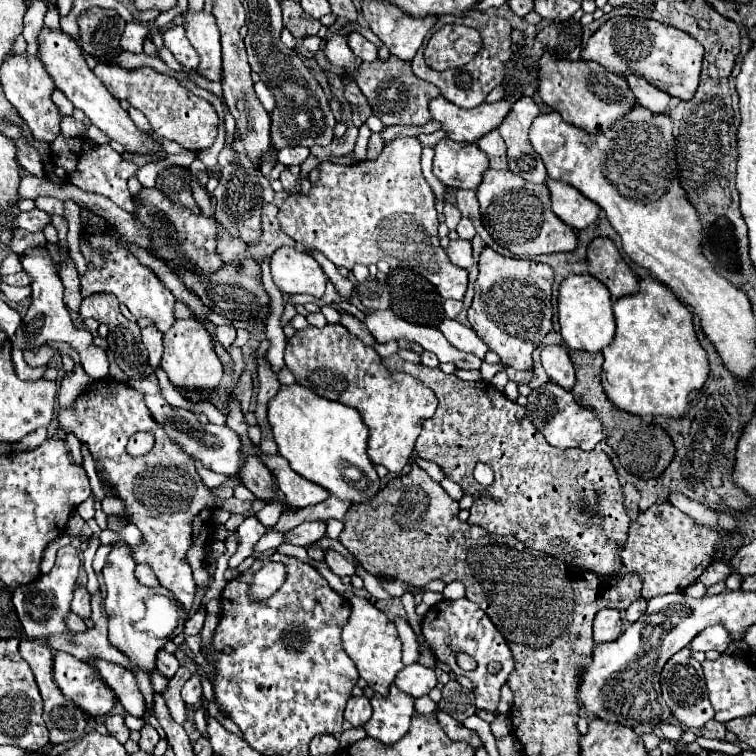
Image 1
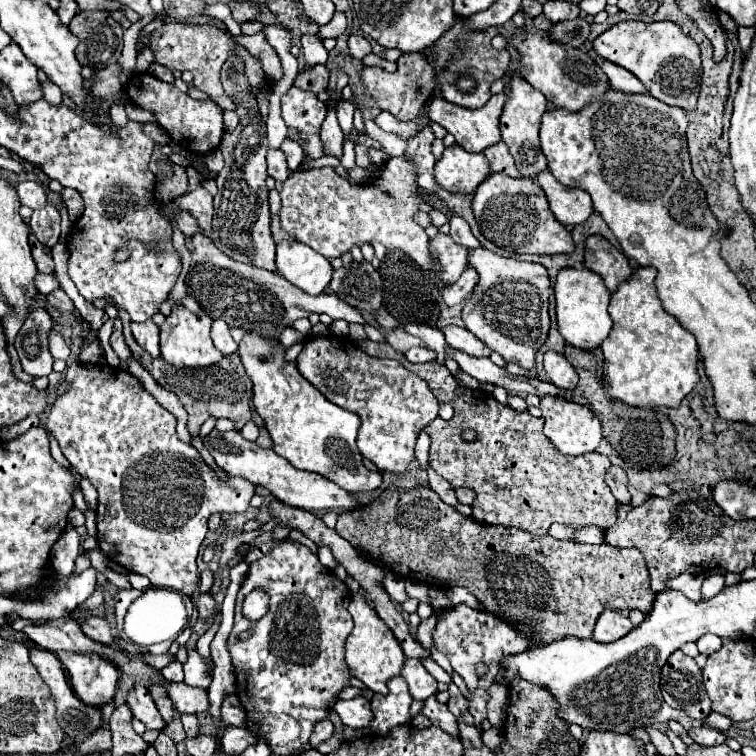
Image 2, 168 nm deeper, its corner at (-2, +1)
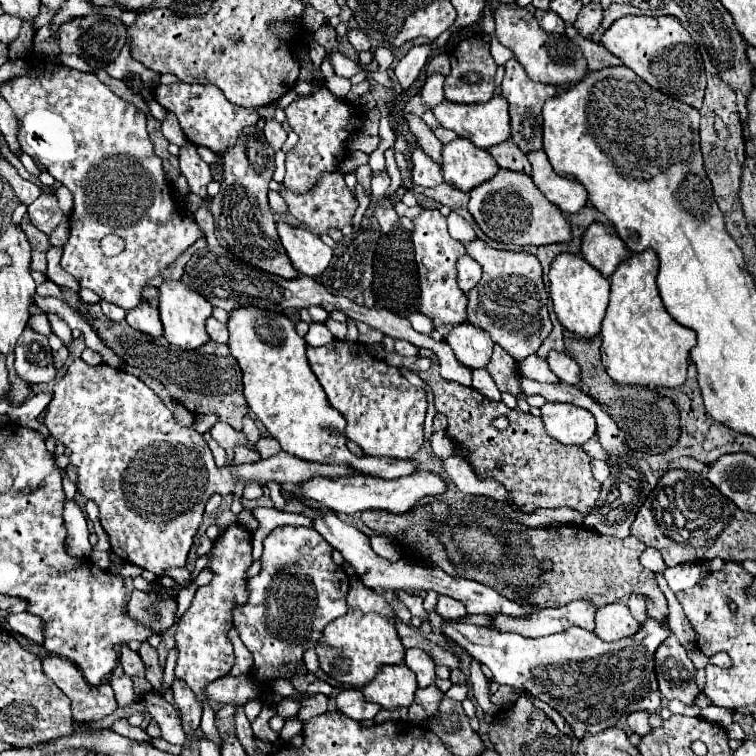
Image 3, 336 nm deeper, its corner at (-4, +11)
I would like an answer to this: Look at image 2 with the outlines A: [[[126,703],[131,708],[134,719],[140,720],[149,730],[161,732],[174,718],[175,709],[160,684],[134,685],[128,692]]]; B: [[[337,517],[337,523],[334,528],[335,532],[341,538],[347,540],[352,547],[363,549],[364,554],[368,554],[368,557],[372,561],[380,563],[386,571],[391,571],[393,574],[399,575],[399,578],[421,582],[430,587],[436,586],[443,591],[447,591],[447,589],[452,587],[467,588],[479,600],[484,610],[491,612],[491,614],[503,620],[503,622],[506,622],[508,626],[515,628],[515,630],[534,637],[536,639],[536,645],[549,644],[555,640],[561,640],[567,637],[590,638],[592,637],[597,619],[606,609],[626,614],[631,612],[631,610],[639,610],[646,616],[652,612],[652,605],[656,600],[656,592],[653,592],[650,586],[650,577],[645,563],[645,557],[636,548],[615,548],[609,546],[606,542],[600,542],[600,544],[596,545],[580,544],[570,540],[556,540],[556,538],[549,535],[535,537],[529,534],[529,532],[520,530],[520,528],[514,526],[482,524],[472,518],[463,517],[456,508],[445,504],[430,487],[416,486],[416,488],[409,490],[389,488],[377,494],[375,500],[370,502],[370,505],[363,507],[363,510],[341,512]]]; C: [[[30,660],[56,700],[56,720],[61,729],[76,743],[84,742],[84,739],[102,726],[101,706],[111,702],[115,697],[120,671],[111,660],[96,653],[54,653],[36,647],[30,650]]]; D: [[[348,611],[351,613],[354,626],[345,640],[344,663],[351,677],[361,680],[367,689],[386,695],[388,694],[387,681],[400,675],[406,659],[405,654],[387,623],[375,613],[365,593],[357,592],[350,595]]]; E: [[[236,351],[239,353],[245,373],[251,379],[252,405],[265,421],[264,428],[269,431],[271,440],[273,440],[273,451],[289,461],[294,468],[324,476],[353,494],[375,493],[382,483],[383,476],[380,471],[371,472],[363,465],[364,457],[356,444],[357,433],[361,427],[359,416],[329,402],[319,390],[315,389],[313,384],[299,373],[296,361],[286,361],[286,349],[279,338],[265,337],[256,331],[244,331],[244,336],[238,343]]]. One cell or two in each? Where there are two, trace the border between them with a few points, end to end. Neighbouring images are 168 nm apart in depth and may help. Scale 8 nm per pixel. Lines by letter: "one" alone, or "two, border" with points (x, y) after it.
A: two, border (147, 686), (148, 693), (152, 697), (156, 709), (166, 723)
B: one
C: two, border (56, 653), (56, 657), (62, 665), (74, 693), (85, 703), (100, 708)
D: one
E: one

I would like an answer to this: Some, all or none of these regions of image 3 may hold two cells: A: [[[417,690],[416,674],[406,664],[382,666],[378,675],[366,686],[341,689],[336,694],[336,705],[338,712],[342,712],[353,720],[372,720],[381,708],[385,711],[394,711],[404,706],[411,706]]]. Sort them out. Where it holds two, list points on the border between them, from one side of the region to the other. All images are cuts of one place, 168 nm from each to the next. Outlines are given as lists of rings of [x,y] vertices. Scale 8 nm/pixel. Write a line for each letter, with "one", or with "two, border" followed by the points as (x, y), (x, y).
A: two, border (361, 688), (360, 691), (364, 697), (381, 707)

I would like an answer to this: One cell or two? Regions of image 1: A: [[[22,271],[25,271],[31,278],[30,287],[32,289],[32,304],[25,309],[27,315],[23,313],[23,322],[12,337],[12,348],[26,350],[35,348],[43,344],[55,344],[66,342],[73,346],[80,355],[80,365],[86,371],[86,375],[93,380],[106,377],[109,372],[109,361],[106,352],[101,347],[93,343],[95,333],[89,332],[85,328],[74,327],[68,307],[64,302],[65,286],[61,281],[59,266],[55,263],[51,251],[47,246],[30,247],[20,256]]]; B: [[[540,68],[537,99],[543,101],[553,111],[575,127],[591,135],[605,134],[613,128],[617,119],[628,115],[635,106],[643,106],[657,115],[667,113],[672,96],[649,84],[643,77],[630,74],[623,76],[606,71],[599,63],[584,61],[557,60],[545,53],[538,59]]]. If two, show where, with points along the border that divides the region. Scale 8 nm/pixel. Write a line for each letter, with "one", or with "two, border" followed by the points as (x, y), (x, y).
A: one
B: two, border (626, 78), (625, 82), (633, 93), (638, 105)

